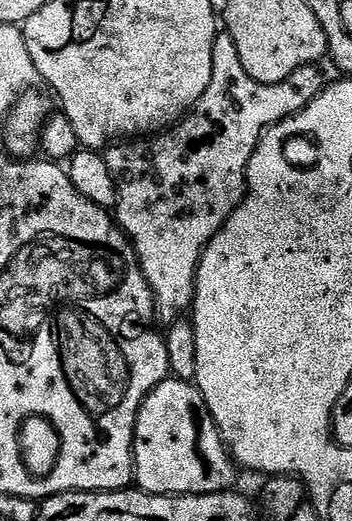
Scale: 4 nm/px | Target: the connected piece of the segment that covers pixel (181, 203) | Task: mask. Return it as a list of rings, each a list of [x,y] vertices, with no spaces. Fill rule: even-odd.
[[[218,32],[211,83],[188,116],[160,135],[113,143],[104,150],[117,181],[115,220],[137,252],[160,320],[172,323],[192,306],[203,251],[245,197],[249,160],[262,132],[303,111],[321,94],[319,70],[308,65],[283,83],[264,85],[243,71],[229,34]]]

